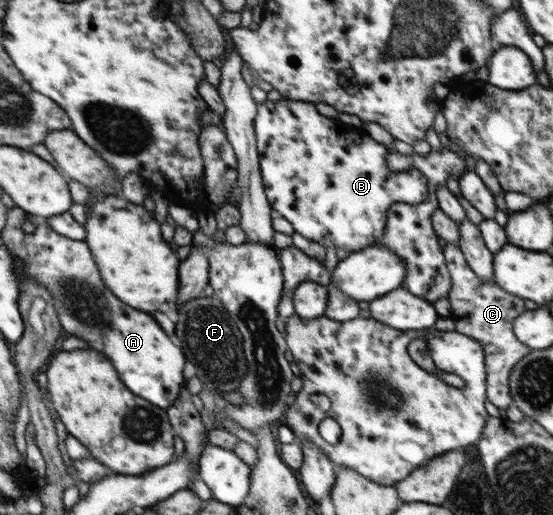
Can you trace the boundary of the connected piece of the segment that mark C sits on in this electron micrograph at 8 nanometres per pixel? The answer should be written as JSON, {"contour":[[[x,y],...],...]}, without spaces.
{"contour":[[[448,243],[443,254],[451,277],[451,290],[447,293],[447,299],[451,305],[450,317],[455,322],[455,331],[481,343],[485,355],[487,399],[499,410],[508,409],[513,403],[509,388],[510,372],[531,351],[515,336],[513,330],[513,321],[527,310],[524,300],[504,291],[494,281],[480,279],[458,246]]]}

